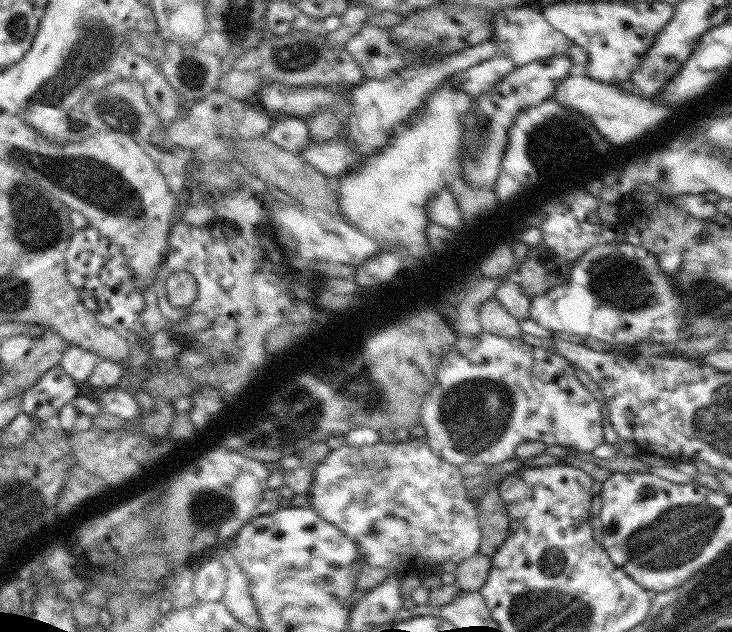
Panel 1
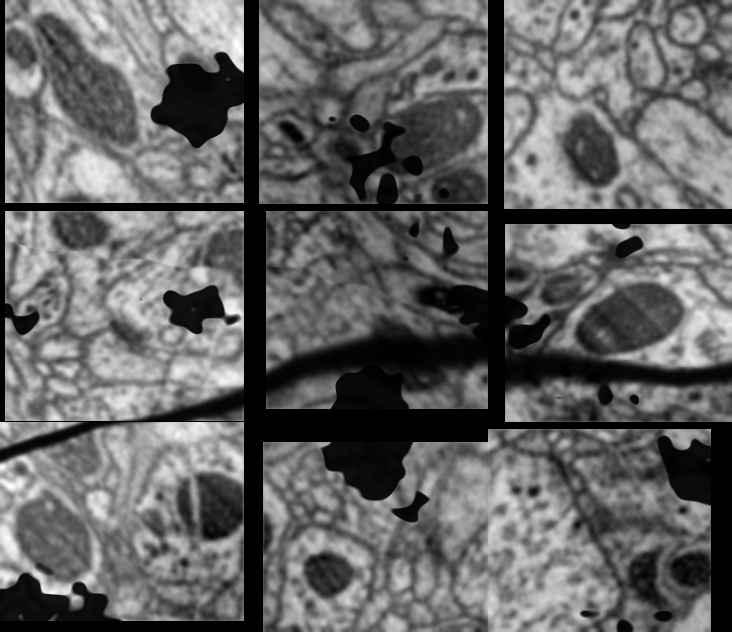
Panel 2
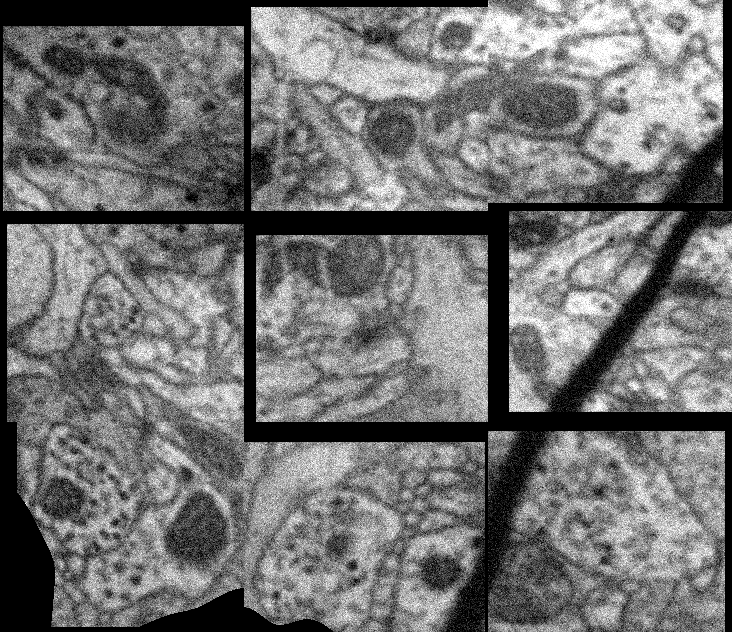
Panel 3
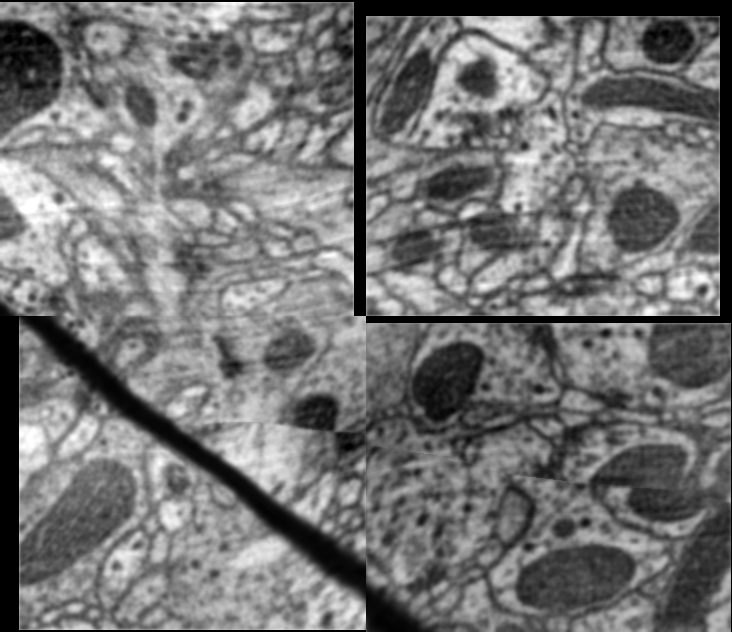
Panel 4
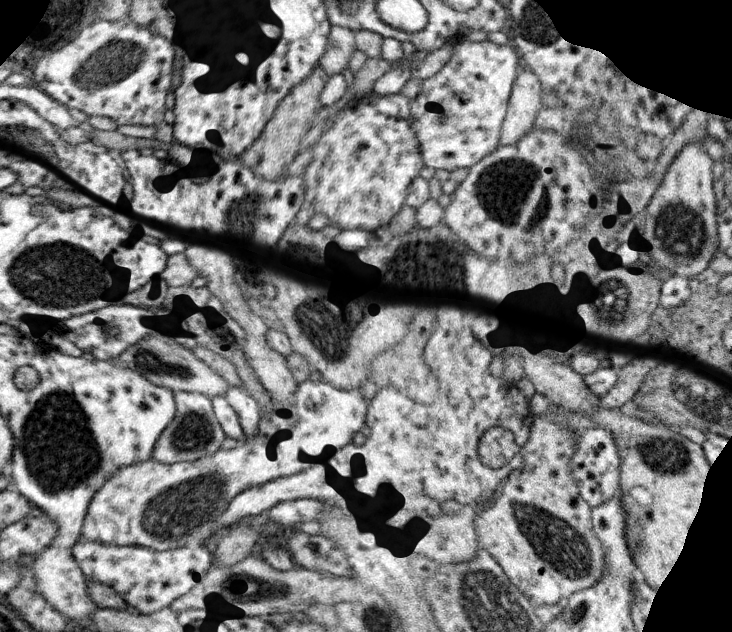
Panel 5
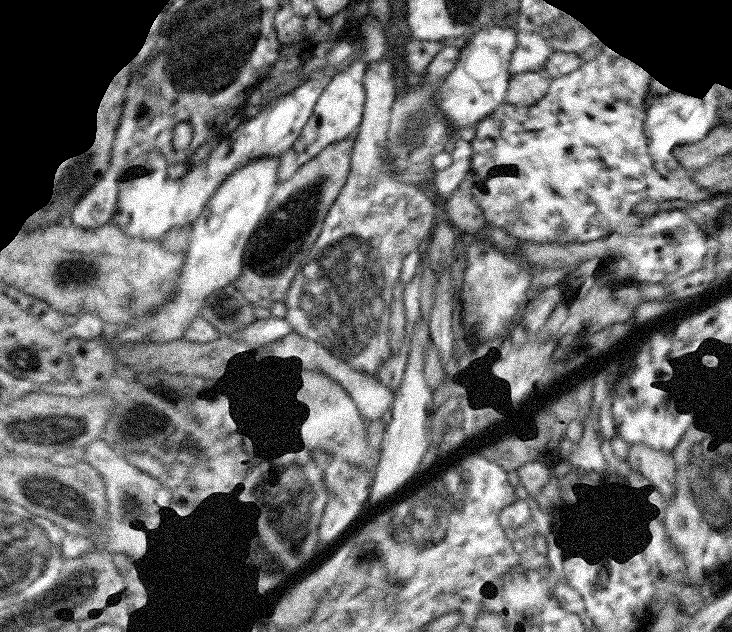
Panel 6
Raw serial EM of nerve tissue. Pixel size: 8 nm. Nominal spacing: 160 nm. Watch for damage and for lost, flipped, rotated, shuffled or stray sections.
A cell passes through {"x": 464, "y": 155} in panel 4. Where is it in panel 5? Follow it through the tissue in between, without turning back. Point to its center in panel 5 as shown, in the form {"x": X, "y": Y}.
{"x": 160, "y": 358}

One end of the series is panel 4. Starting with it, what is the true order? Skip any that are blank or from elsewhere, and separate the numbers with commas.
4, 1, 5, 2, 3, 6

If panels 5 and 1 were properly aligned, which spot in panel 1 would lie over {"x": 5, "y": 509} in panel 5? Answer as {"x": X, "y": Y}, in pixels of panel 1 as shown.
{"x": 597, "y": 80}

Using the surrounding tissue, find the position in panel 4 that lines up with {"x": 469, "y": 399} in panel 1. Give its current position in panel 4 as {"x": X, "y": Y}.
{"x": 433, "y": 376}

